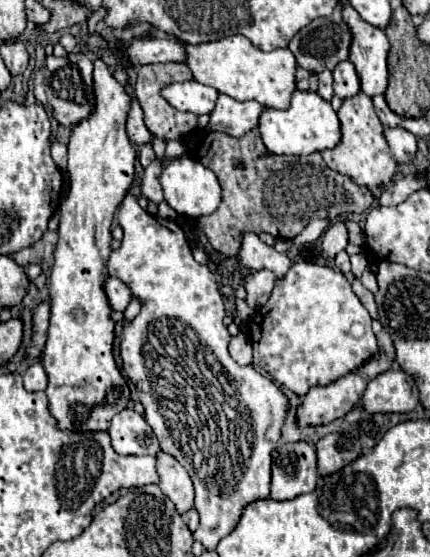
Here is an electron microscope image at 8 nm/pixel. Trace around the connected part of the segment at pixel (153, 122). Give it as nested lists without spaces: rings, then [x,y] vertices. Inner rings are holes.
[[[178,62],[146,64],[146,66],[136,68],[136,72],[134,72],[134,94],[136,94],[136,100],[140,102],[140,106],[144,110],[146,128],[154,136],[164,138],[164,140],[180,140],[180,138],[184,138],[186,134],[190,134],[196,128],[196,122],[198,122],[196,114],[178,112],[160,96],[160,88],[164,88],[164,86],[168,86],[172,82],[184,82],[184,80],[190,80],[190,78],[192,78],[192,72],[188,70],[188,66],[186,64],[178,64]]]

